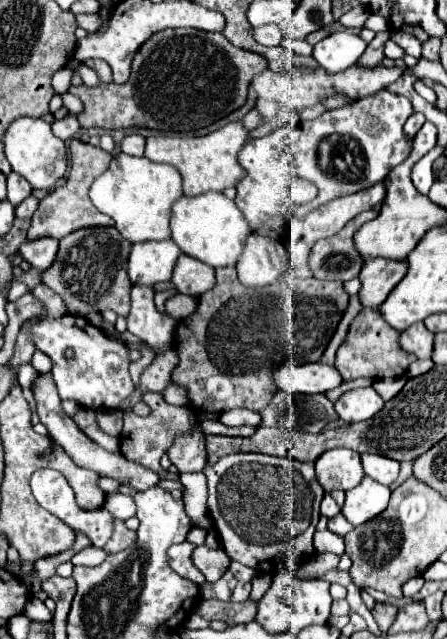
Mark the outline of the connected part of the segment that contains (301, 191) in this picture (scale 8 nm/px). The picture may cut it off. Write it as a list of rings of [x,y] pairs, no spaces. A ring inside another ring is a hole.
[[[295,180],[291,184],[291,196],[295,198],[297,204],[305,204],[305,202],[313,200],[315,194],[317,194],[317,188],[309,180]]]

